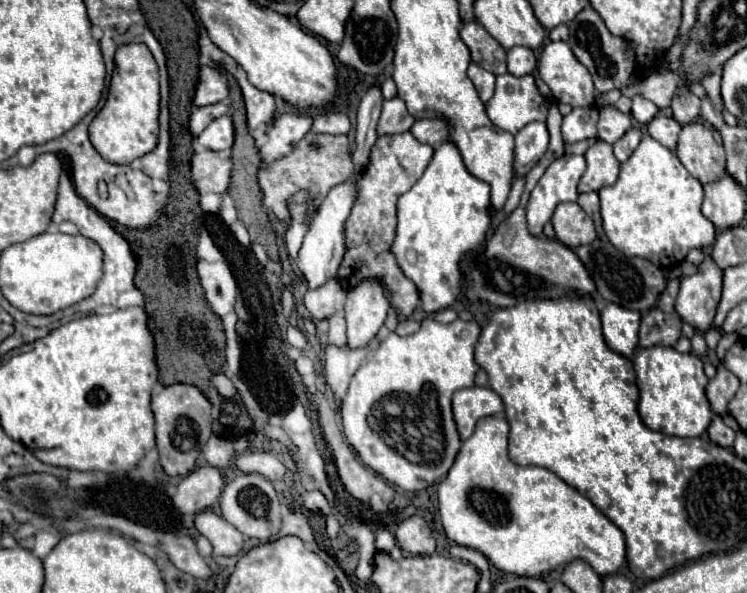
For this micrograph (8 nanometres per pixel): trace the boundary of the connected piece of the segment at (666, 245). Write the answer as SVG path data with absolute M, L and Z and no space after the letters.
M645 135L639 147L631 153L631 157L625 163L621 163L617 181L599 191L599 199L601 199L603 231L607 239L617 249L621 249L621 253L629 253L629 257L643 257L653 261L653 265L657 267L671 269L681 265L689 249L705 249L711 247L715 241L715 225L701 213L703 201L701 183L695 177L691 177L691 173L681 165L675 153L671 153L667 147L663 147L649 135Z

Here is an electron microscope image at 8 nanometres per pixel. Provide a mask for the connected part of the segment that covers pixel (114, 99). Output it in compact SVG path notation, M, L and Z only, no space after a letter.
M141 43L123 45L115 53L115 75L111 79L105 107L89 125L93 147L105 161L129 165L135 159L151 153L159 137L159 67L151 51Z

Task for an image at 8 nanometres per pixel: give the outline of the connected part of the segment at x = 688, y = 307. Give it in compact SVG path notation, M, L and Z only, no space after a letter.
M707 255L695 275L683 277L675 311L697 331L707 331L713 323L721 299L723 271Z

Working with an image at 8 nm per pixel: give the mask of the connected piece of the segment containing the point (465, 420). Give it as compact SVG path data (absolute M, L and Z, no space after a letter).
M467 387L455 391L453 395L453 419L457 423L461 441L465 441L473 433L475 423L481 417L497 415L501 411L503 401L489 387Z

